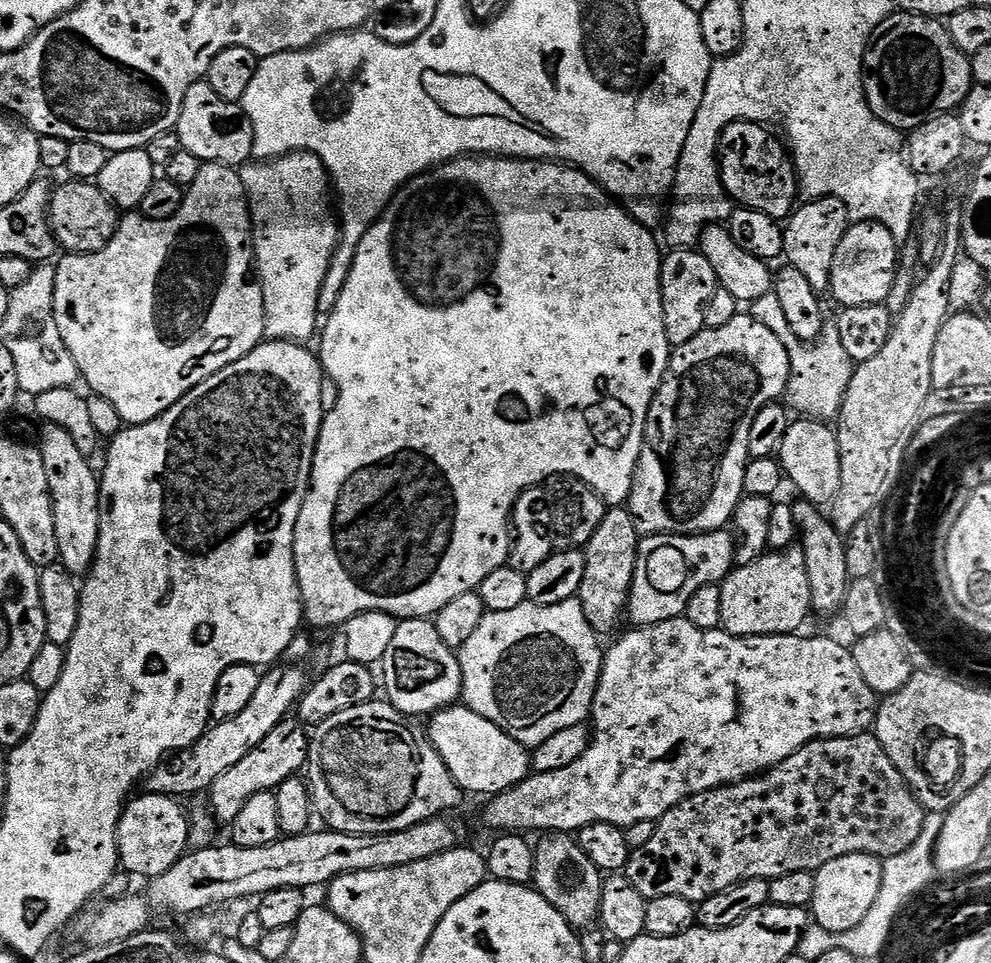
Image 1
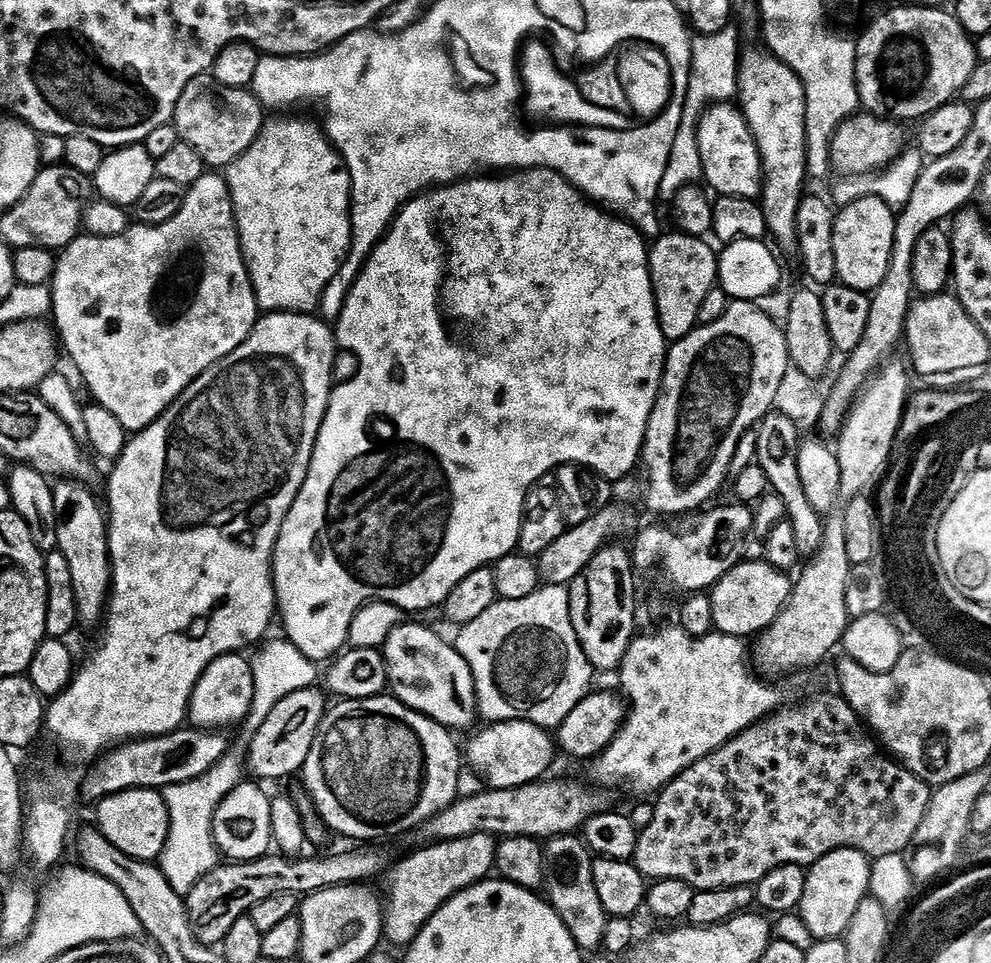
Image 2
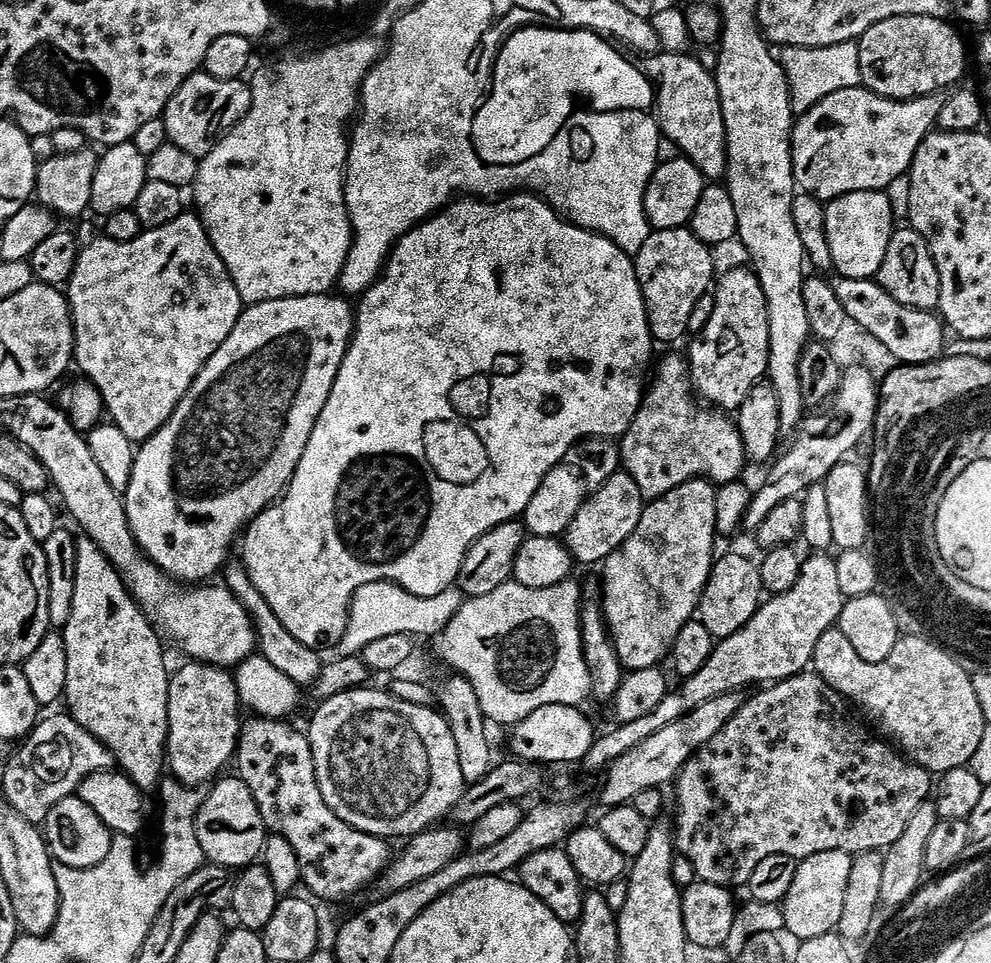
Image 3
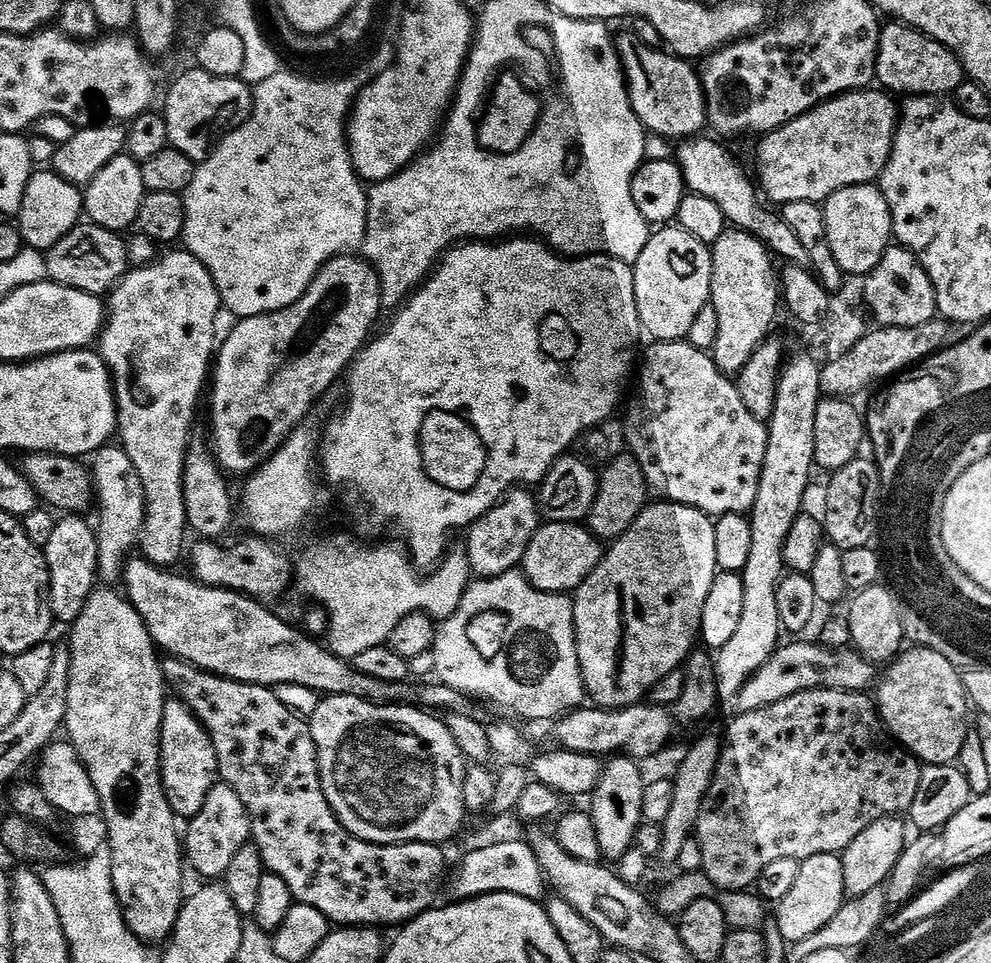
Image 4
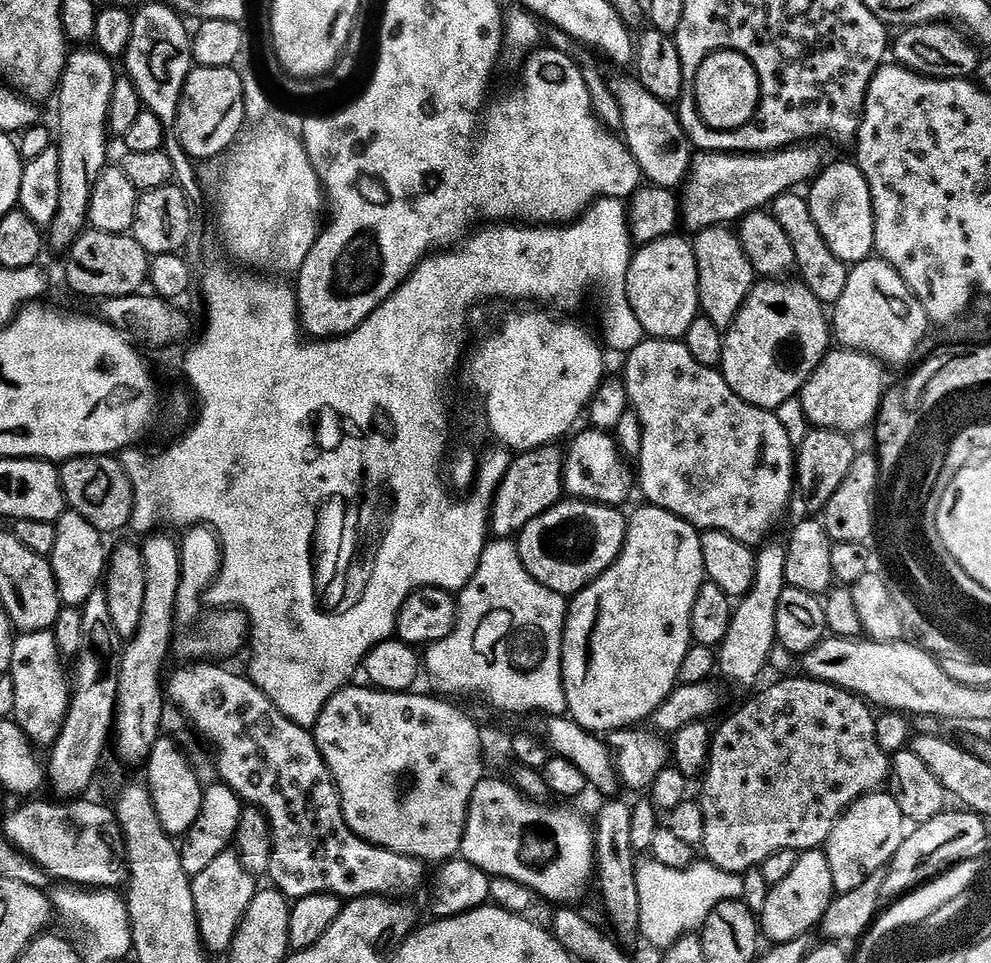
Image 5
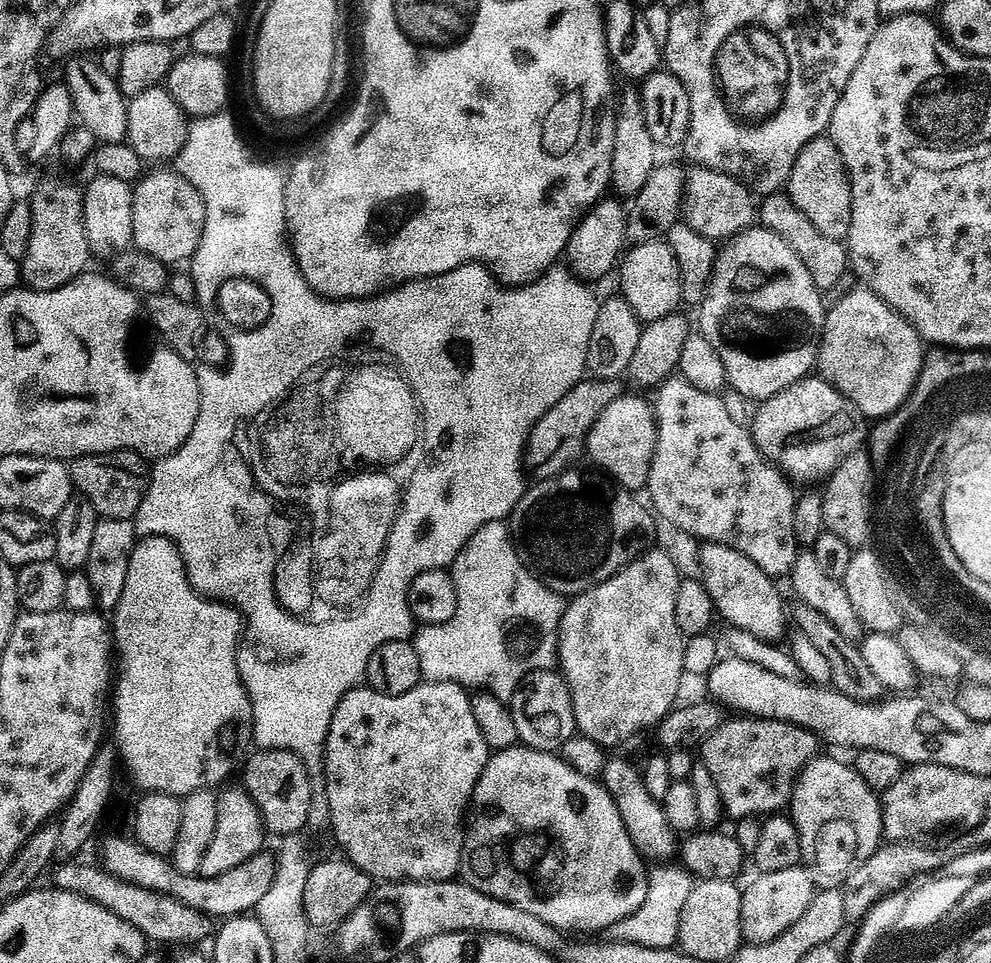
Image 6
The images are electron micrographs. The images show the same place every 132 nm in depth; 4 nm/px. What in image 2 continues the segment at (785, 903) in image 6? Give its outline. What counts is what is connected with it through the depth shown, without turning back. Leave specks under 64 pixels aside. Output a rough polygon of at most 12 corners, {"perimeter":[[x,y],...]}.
{"perimeter":[[839,848],[807,869],[798,915],[813,941],[847,933],[873,861]]}

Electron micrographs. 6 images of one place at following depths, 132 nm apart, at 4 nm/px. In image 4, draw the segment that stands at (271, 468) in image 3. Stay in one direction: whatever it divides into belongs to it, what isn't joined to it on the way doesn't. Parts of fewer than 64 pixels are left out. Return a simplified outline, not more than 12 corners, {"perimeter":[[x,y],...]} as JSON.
{"perimeter":[[336,256],[214,360],[210,448],[251,474],[349,371],[382,276]]}

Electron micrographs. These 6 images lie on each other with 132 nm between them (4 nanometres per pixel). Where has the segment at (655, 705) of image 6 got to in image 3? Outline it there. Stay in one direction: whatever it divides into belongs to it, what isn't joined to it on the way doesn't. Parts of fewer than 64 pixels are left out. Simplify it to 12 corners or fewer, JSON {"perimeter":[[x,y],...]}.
{"perimeter":[[688,480],[604,561],[604,618],[629,673],[697,615],[716,494]]}

